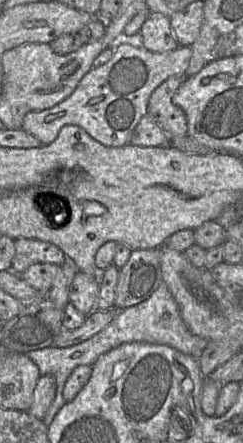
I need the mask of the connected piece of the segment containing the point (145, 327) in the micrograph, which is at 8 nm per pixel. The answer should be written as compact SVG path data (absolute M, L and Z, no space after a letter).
M162 283L146 301L121 310L109 325L90 339L71 347L51 346L24 353L38 366L41 376L51 375L55 379L56 393L42 419L44 425L49 426L57 412L65 405L66 401L62 395L63 388L68 377L77 366L92 366L101 355L121 344L132 342L166 345L197 360L208 344L207 340L193 335L188 330L181 318L176 301L165 283Z

